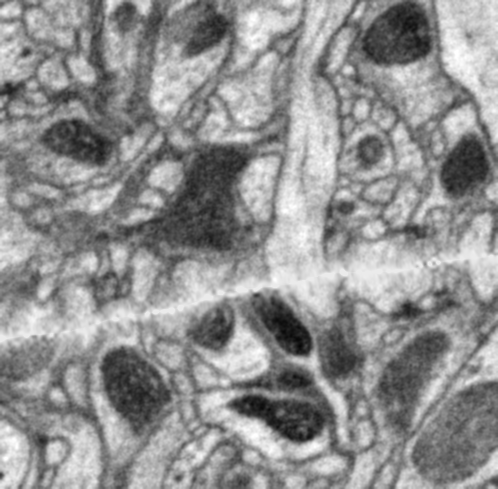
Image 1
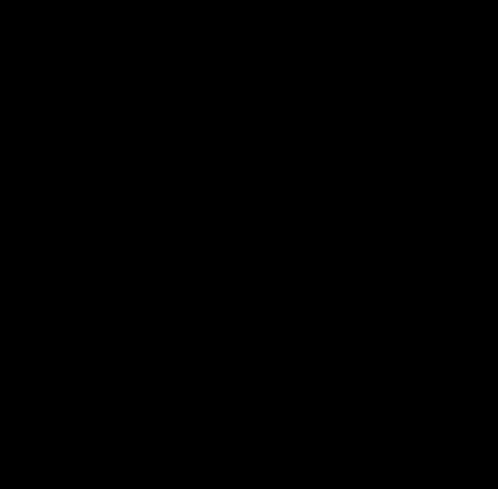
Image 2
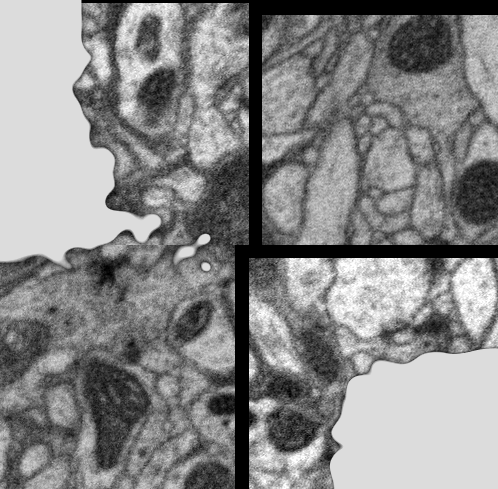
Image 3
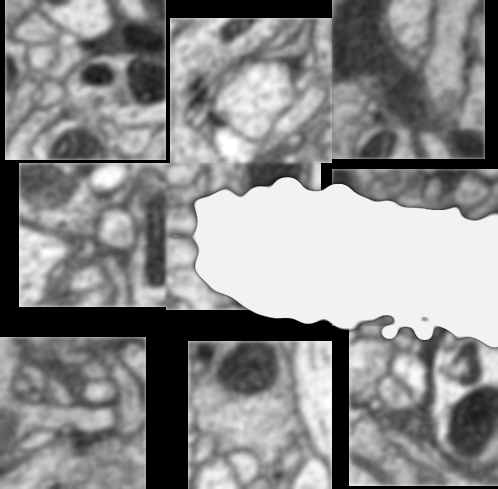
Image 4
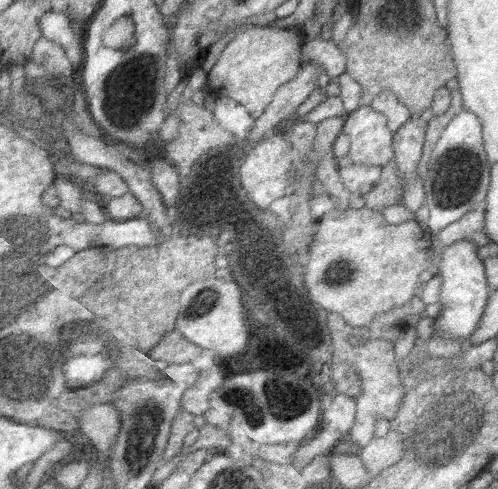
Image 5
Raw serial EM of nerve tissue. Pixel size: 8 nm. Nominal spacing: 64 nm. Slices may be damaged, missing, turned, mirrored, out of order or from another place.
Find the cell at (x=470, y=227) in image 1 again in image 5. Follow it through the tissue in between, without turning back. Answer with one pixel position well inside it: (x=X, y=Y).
(x=464, y=291)

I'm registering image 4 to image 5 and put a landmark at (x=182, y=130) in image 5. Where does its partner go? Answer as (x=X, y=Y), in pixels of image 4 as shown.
(x=180, y=158)

